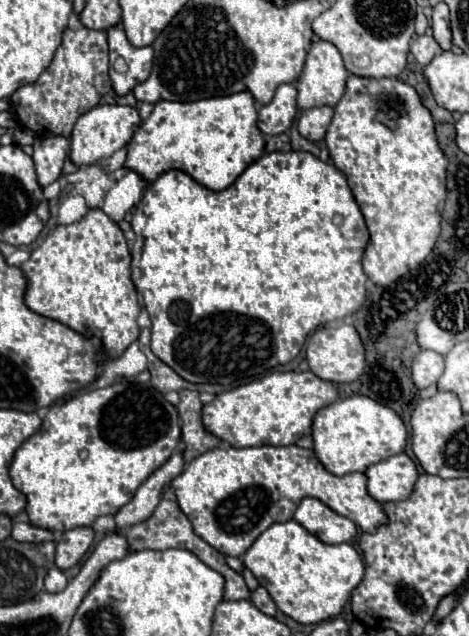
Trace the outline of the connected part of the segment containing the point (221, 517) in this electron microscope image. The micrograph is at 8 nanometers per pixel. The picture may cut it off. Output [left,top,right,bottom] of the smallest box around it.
[171,444,387,558]

